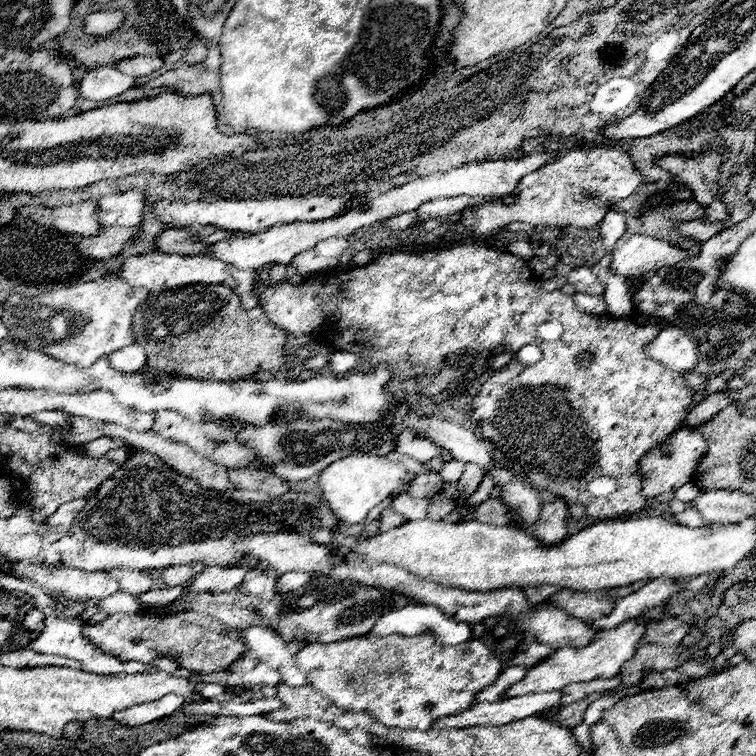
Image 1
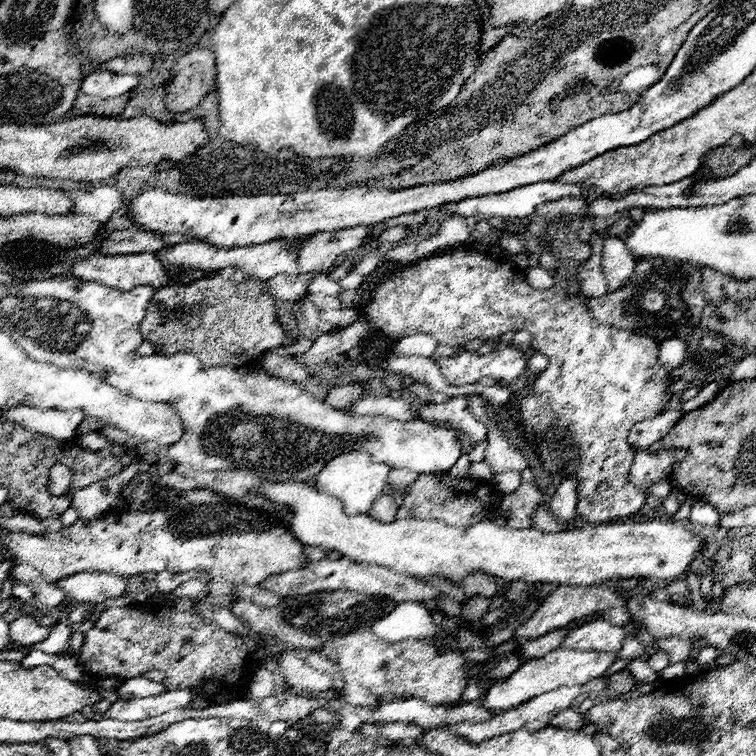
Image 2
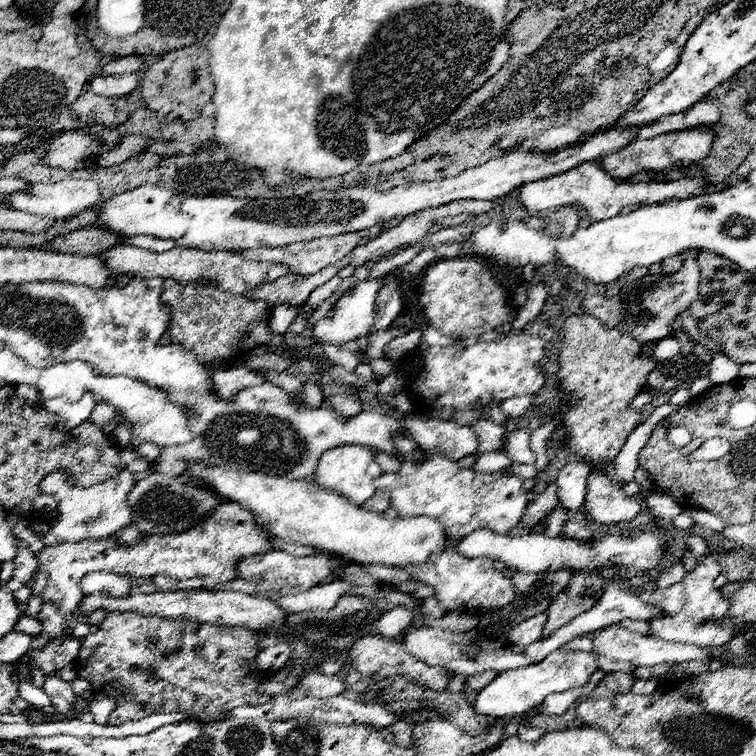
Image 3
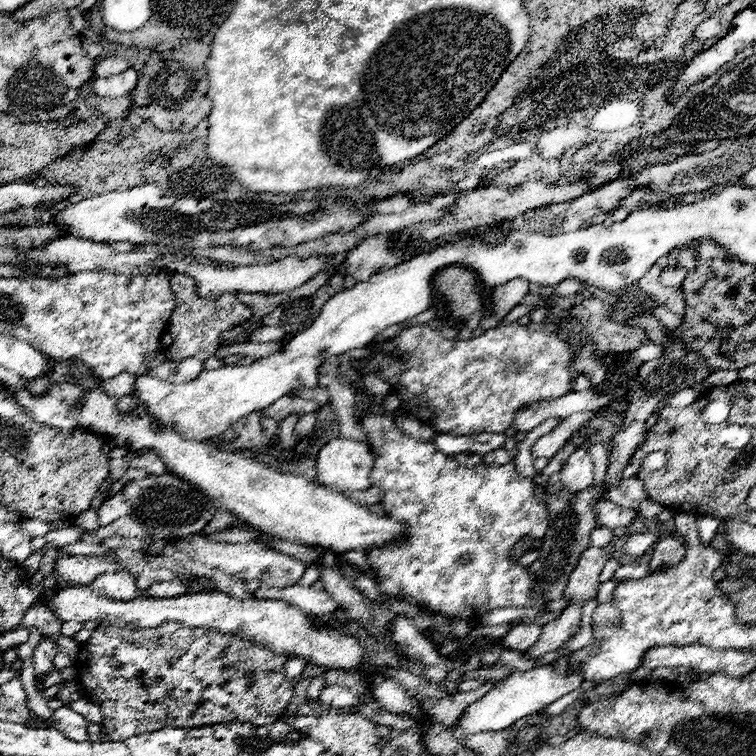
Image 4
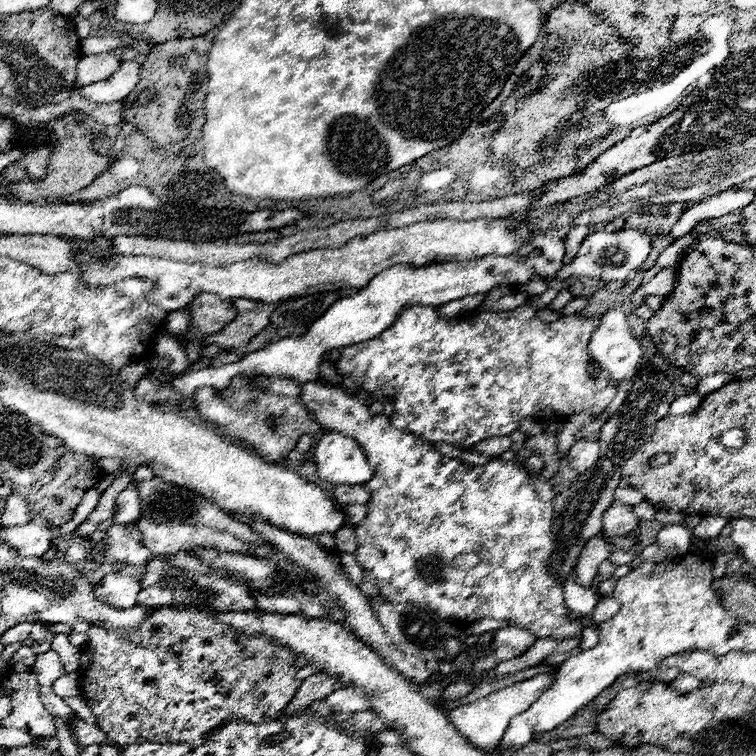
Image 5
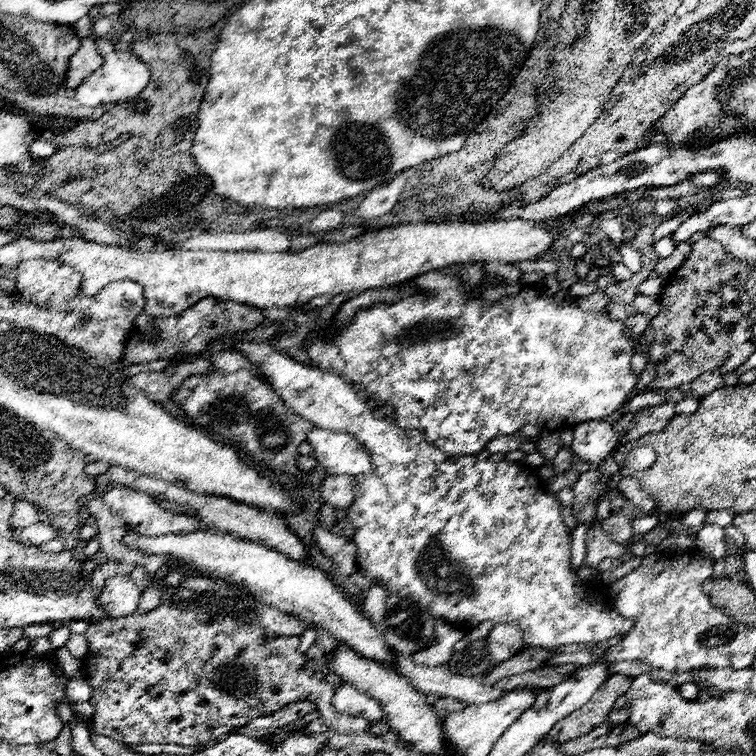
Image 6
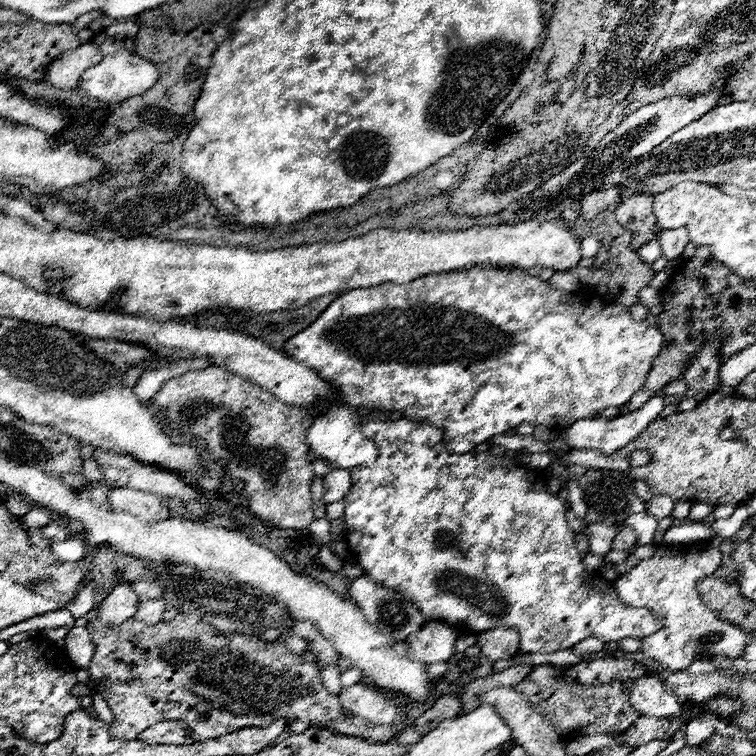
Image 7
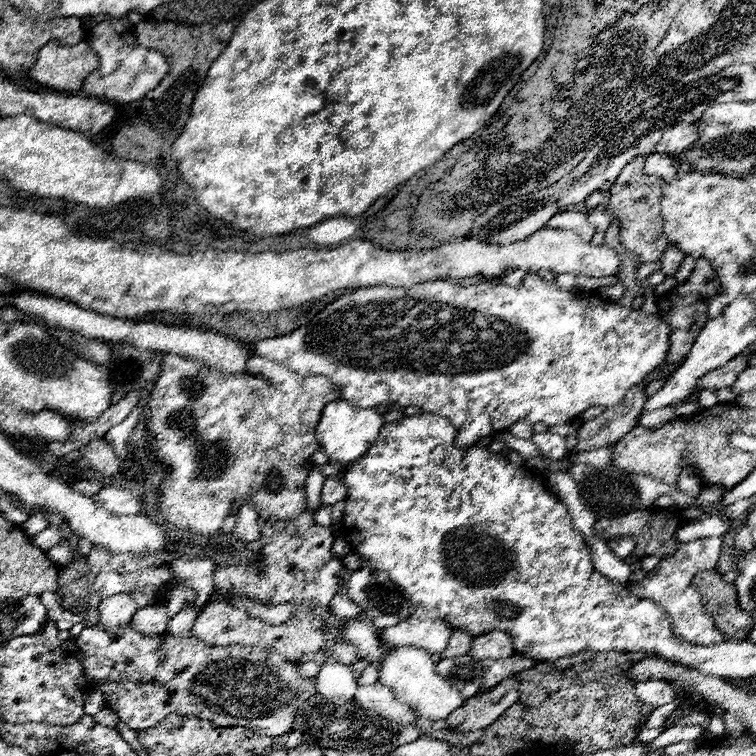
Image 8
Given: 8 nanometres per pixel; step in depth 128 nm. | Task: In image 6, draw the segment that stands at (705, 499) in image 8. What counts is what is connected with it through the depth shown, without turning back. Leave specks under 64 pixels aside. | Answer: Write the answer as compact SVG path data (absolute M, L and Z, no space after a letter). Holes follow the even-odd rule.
M690 510L682 516L682 524L688 528L698 528L704 524L704 518L706 518L706 510Z

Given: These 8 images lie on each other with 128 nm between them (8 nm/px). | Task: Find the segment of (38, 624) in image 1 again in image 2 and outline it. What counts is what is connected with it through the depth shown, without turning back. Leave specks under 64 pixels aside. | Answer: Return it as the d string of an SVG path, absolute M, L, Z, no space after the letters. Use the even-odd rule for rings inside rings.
M24 616L18 618L10 624L10 642L14 646L14 650L22 648L22 646L32 646L38 642L45 640L49 635L47 628L40 628L34 620L34 616Z

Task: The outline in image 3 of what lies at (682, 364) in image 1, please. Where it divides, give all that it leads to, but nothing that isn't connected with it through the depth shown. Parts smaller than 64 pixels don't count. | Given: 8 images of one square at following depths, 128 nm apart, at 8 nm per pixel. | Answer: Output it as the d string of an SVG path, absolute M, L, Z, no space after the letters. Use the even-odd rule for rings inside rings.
M664 338L664 340L656 342L656 346L652 350L652 356L662 362L662 360L668 360L668 358L676 356L678 352L680 352L680 342L676 338Z

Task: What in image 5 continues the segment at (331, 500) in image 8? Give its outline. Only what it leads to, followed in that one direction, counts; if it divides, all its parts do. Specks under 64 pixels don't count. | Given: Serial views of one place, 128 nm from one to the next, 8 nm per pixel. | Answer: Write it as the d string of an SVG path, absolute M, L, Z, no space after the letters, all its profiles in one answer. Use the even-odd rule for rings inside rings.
M336 484L330 494L338 506L354 506L354 504L366 504L368 502L368 492L362 486Z

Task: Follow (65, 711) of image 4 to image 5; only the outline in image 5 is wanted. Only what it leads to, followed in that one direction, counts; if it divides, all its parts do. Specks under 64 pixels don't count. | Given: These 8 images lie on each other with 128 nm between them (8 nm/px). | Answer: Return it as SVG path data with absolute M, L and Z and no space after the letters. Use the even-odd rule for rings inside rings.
M78 720L76 722L76 736L78 736L78 742L80 744L86 744L86 746L90 746L90 744L98 744L98 746L112 744L118 752L122 752L126 748L126 744L116 744L102 730L98 730L94 724L86 724L84 720Z

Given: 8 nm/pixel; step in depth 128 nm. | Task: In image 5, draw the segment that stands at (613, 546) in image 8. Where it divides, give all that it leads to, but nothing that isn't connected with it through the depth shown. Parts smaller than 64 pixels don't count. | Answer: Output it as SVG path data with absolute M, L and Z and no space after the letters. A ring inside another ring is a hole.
M614 502L606 512L602 520L602 532L606 536L624 536L630 530L638 526L638 518L632 514L630 506Z

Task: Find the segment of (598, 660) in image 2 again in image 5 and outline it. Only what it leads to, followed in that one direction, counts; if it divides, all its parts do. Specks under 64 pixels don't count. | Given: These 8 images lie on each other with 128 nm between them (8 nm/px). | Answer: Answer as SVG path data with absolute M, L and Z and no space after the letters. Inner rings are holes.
M540 674L540 676L534 676L532 680L526 680L526 682L518 682L514 686L508 686L508 688L502 688L486 698L480 698L472 704L466 704L466 706L458 706L454 708L452 712L448 712L448 720L452 722L452 726L458 730L460 736L464 736L470 744L474 744L476 748L484 750L484 752L492 752L502 734L506 732L506 726L510 724L510 720L522 712L526 712L526 708L530 708L546 688L550 688L550 682L554 680L554 674Z

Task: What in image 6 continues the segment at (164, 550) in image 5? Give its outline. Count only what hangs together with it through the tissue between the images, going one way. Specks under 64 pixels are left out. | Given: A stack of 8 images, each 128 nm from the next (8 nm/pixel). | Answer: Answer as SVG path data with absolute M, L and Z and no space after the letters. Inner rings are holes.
M124 486L108 490L104 494L104 502L110 506L112 512L122 516L128 524L138 528L138 532L146 536L158 536L166 532L190 532L202 526L196 518L174 514L162 508L152 496Z

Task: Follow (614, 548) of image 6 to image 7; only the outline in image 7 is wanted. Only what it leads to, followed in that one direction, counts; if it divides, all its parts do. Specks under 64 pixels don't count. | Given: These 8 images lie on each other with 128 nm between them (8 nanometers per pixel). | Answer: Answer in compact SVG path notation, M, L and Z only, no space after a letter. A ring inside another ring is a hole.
M588 524L585 530L589 540L589 551L595 555L605 557L611 550L614 536L618 534L618 526L606 524Z

